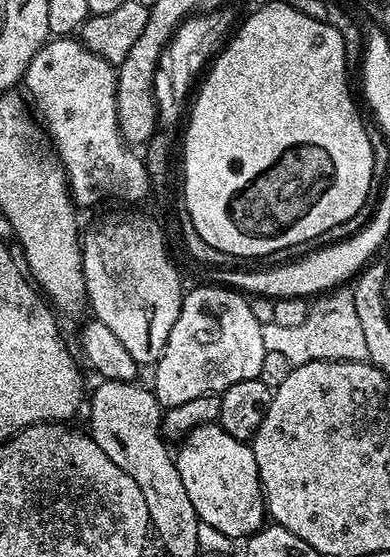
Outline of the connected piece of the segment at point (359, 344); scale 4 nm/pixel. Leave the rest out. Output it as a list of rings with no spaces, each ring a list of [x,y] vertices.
[[[341,287],[336,291],[326,292],[318,296],[316,300],[308,306],[306,319],[299,327],[281,327],[272,321],[269,325],[262,325],[263,347],[266,354],[282,357],[289,361],[290,366],[311,363],[312,361],[363,361],[369,356],[367,351],[367,339],[363,339],[363,323],[359,323],[359,311],[355,311],[355,299],[353,289]]]

